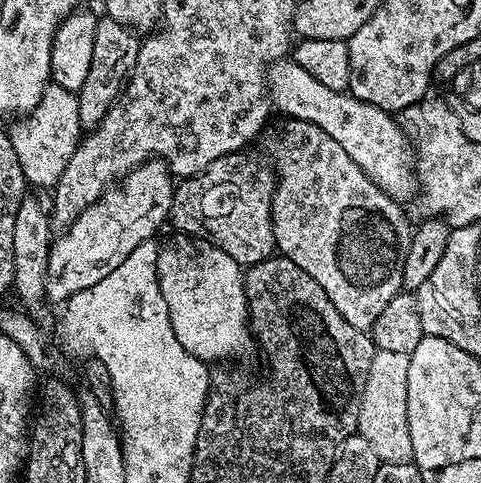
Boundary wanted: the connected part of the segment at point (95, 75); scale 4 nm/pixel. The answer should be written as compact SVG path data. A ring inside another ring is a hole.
M102 16L99 17L96 28L96 40L92 44L92 64L88 64L88 77L84 84L77 90L78 111L80 124L83 128L93 128L104 120L108 108L122 92L130 77L132 68L136 64L140 38L135 31L128 29L124 24L116 24L116 20Z

